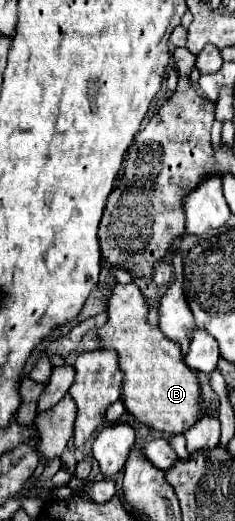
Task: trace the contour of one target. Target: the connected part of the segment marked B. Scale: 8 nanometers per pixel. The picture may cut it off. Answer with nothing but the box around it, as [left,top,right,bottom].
[97,283,201,435]

